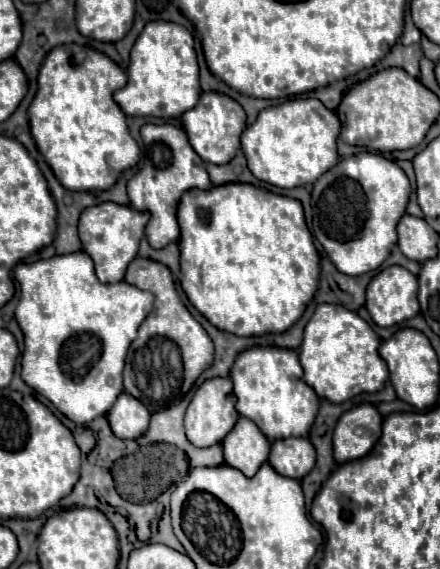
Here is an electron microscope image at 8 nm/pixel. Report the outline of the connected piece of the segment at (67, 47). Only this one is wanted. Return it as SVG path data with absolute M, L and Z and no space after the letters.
M62 44L48 52L48 56L42 62L40 74L38 74L38 92L34 100L30 102L28 114L30 114L30 132L34 136L34 142L44 156L44 160L54 170L60 184L68 190L108 190L114 186L120 172L134 166L138 162L138 146L134 138L128 132L126 116L122 108L114 102L112 94L116 88L122 88L126 84L124 70L112 62L106 54L80 46L80 44Z

